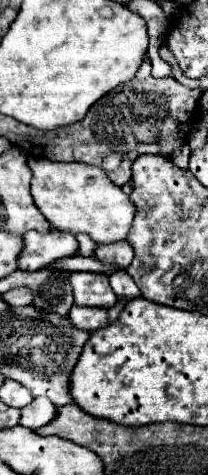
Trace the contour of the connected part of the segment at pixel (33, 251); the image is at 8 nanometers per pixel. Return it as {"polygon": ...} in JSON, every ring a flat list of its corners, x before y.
{"polygon":[[49,229,47,233,25,233,25,249,19,257,19,269,37,271,61,257,75,255,77,249,79,245,73,233,59,233,59,229]]}

